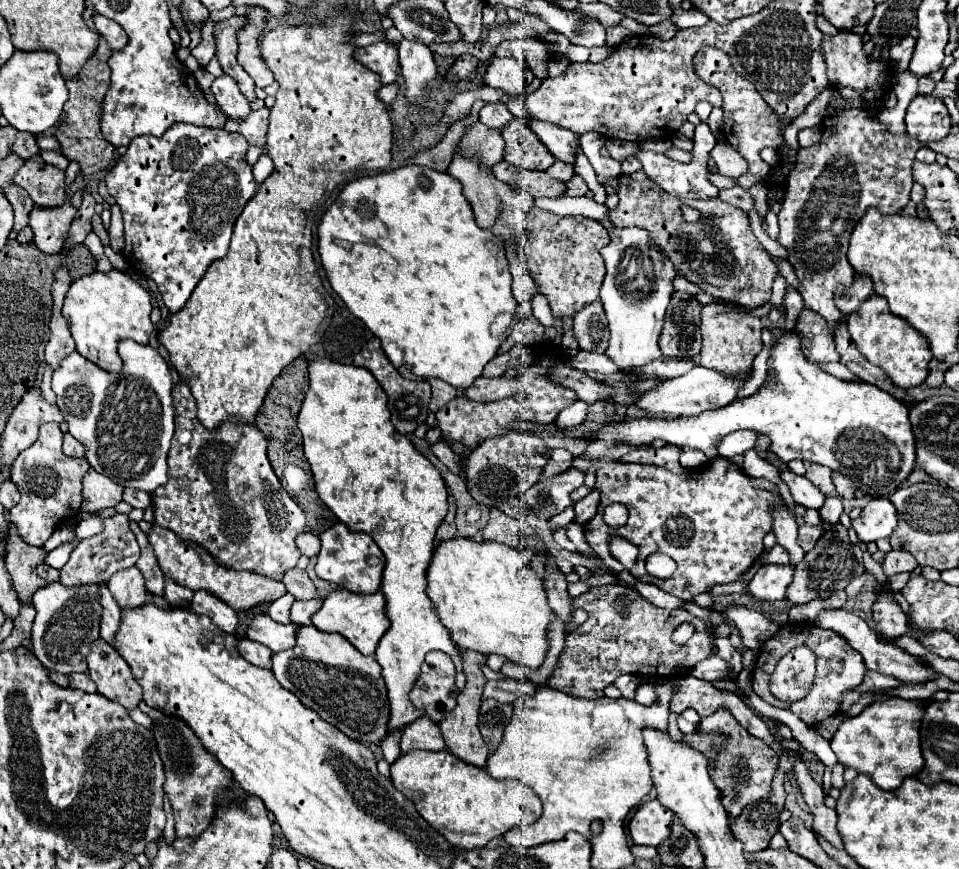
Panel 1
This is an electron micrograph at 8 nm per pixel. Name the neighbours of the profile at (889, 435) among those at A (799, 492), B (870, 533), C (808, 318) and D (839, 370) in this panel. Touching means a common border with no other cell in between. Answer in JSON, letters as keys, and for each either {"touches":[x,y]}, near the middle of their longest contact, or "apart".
{"A":{"touches":[778,455]},"B":{"touches":[880,496]},"C":{"touches":[802,350]},"D":{"touches":[836,376]}}

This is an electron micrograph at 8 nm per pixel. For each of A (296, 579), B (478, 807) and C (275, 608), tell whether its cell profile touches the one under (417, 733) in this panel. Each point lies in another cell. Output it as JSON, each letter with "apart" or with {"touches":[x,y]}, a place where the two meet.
{"A":"apart","B":{"touches":[423,749]},"C":"apart"}

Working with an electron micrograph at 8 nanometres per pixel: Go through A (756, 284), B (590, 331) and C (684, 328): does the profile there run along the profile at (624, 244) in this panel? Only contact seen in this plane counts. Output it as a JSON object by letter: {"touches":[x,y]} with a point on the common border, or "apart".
{"A":{"touches":[652,243]},"B":{"touches":[607,324]},"C":{"touches":[663,323]}}

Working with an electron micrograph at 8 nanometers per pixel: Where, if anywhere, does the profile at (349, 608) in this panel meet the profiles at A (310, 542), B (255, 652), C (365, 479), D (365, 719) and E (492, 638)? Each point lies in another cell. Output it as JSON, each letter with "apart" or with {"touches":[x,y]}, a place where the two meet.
{"A":"apart","B":"apart","C":{"touches":[386,617]},"D":{"touches":[343,638]},"E":"apart"}

